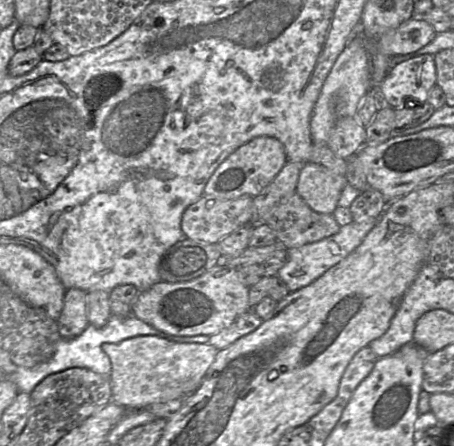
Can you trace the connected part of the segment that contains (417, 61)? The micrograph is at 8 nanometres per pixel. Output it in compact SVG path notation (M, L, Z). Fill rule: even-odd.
M420 54L398 63L377 87L382 103L391 107L406 108L427 102L430 90L436 85L436 66L432 54Z

